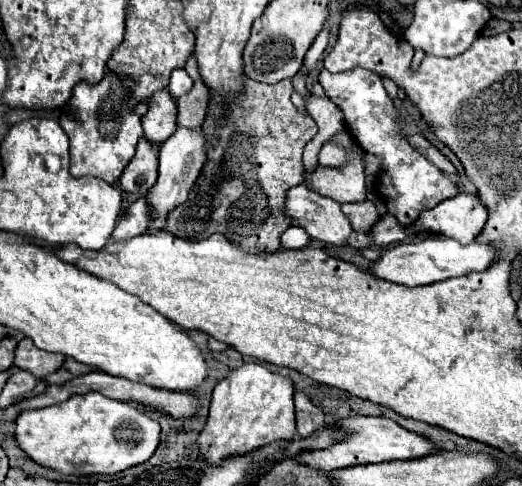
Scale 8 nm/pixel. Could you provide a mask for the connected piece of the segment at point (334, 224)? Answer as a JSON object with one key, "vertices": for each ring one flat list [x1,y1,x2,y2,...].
{"vertices":[[300,184,288,190,286,214,290,214,296,226,302,226,314,240,322,240,334,246,346,246,352,230,348,216,340,210,340,204,332,198,316,194,308,184]]}

